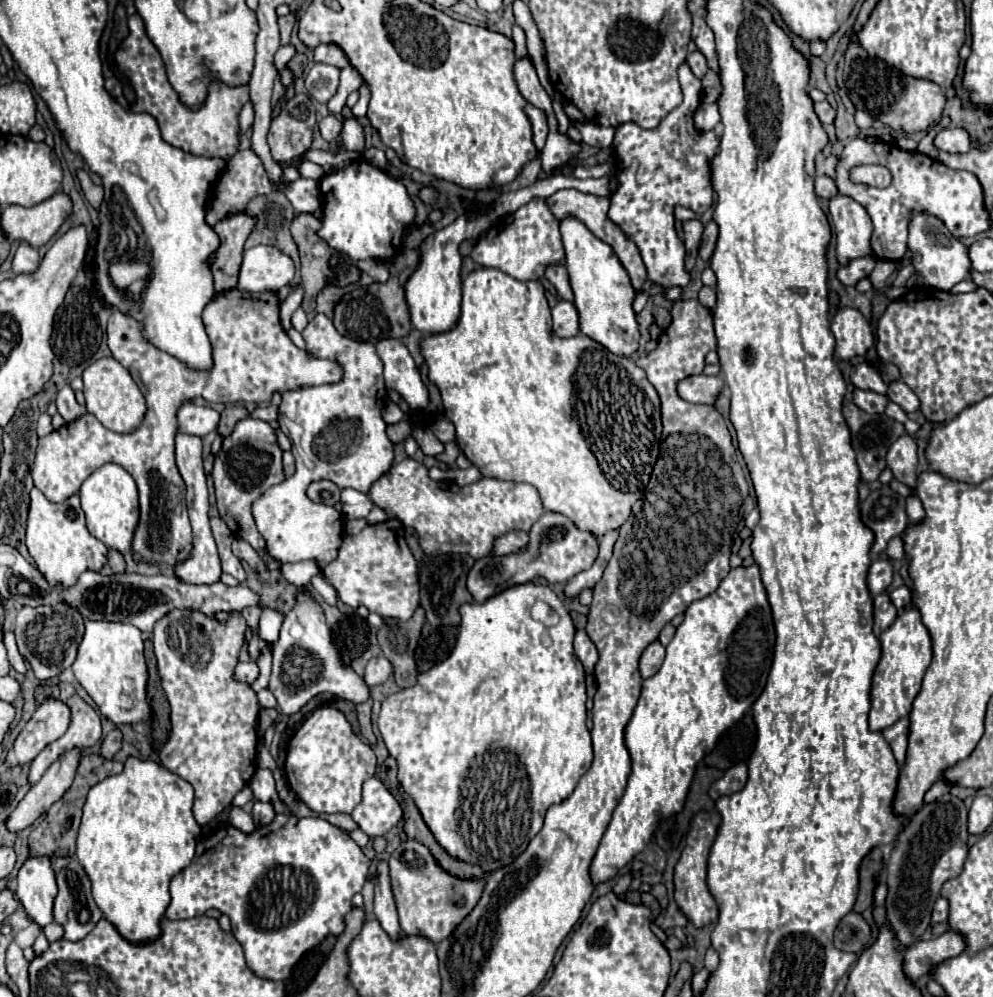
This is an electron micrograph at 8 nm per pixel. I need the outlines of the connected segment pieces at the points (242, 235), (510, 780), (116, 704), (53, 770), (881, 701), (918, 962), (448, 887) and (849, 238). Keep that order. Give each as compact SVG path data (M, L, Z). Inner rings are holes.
M237 213L227 219L221 219L215 225L215 233L221 239L221 247L215 253L213 263L211 263L217 293L225 293L237 287L235 271L239 275L239 267L243 259L243 245L255 227L255 221L257 219L249 213Z
M525 583L525 585L509 587L507 591L487 599L485 603L467 603L459 611L461 622L455 649L451 651L451 655L443 663L421 673L413 687L401 689L399 693L389 695L385 699L385 703L381 705L381 713L379 713L379 731L383 735L383 741L389 749L389 753L397 759L397 765L399 765L397 777L399 777L401 787L415 801L425 825L429 827L429 831L433 833L437 843L451 857L455 857L459 861L467 861L471 865L479 865L485 873L493 873L497 869L511 865L527 849L529 841L541 831L543 817L545 817L547 809L555 803L565 801L573 793L581 775L591 767L593 749L591 749L591 735L589 735L589 729L585 725L585 721L587 721L585 673L583 673L583 665L579 663L579 659L575 659L575 653L571 647L573 635L575 635L575 625L573 625L567 609L563 607L563 601L547 585ZM535 601L545 601L559 615L559 623L555 627L547 629L543 623L539 623L532 617L529 611L531 611L531 605ZM543 633L551 635L551 639L553 639L551 647L543 647L543 643L541 643Z
M85 621L85 635L73 663L73 673L79 685L97 703L99 711L115 725L133 725L151 719L151 707L145 695L147 665L143 657L143 639L141 631L131 627L131 623Z
M67 751L45 771L41 781L29 789L29 793L19 801L19 805L7 817L5 825L11 833L29 827L35 819L41 817L41 813L45 813L55 801L63 797L67 787L71 787L71 779L75 777L79 757L81 751Z
M907 609L903 615L899 615L895 623L881 633L879 641L881 641L881 659L875 667L871 681L871 711L869 711L871 731L883 731L901 717L909 715L913 699L921 691L923 675L931 663L931 637L917 609Z
M945 931L941 937L929 941L917 941L905 949L903 973L909 981L915 981L923 977L931 965L959 955L963 947L963 937L955 931Z
M403 841L389 857L391 887L399 911L399 923L405 935L427 935L433 943L439 943L471 913L483 891L483 879L457 879L445 873L429 849L419 841Z
M837 193L829 199L829 213L837 237L837 261L849 263L857 257L871 257L869 239L873 225L867 209L855 199Z

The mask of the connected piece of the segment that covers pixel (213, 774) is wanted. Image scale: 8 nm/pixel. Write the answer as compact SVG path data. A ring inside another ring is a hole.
M173 609L155 623L153 645L157 657L157 669L161 677L163 691L171 705L171 731L169 739L159 751L161 765L185 779L195 789L193 815L199 825L213 821L225 807L231 805L235 793L239 793L257 769L257 715L259 699L249 683L235 679L235 665L239 653L245 645L247 623L237 613L231 611L227 621L217 621L195 609Z

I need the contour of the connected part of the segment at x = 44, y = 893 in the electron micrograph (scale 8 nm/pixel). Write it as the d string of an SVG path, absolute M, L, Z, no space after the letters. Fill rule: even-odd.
M47 857L27 859L17 873L15 899L23 905L27 917L43 929L53 921L53 899L57 895L55 873Z

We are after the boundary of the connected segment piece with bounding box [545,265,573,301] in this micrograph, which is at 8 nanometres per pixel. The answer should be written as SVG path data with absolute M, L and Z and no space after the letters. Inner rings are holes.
M559 265L559 267L547 267L545 277L553 283L553 287L557 289L557 293L559 293L561 299L573 301L573 289L571 289L571 283L569 283L567 269L563 265Z

